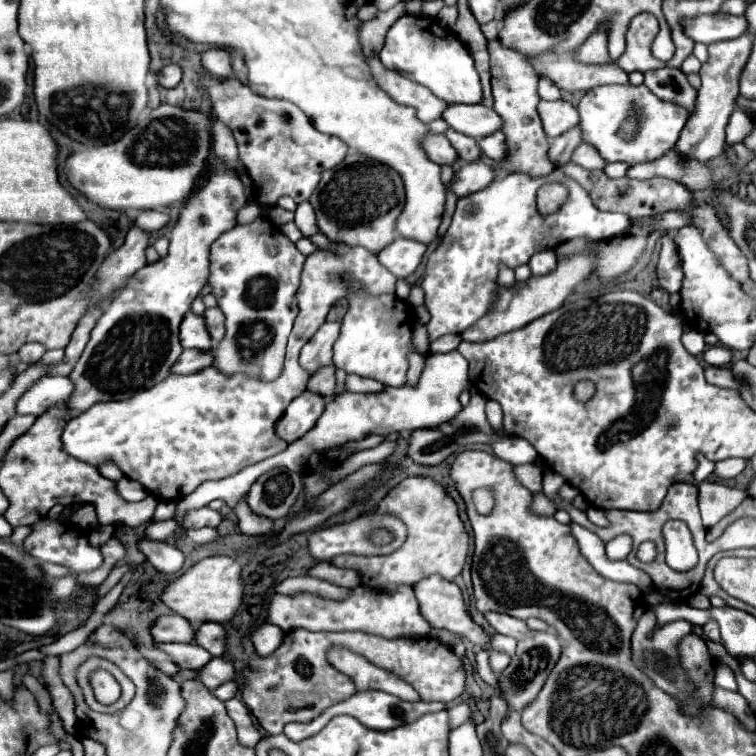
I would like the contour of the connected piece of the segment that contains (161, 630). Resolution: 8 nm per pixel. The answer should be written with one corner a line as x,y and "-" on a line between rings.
177,614
159,616
149,632
155,642
193,642
191,624

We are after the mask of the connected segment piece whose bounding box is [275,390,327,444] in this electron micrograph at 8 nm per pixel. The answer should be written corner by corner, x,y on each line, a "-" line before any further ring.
305,390
287,406
285,414
275,426
275,434
289,444
293,440
299,440
305,432
309,432
309,428
313,428
313,424
317,424
325,402
327,400
323,396

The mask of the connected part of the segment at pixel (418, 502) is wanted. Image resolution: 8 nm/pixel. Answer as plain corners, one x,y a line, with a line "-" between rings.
405,478
387,496
379,502
379,510
399,516
407,528
407,542
389,556
335,556
331,564
339,568
353,568
361,572
363,584
379,590
395,590
399,584
417,584
429,574
439,574
447,580
453,580
461,574
467,552
469,552
469,534
459,518
459,508
447,490
431,478

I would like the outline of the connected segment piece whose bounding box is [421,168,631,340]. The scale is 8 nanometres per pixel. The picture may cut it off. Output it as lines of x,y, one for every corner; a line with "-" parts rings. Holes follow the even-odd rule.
555,168
549,176
543,178
529,178
525,174
507,174
501,180
499,178
493,180
491,186
475,194
469,194
465,198
459,198
453,214
453,224
441,238
439,246
429,254
425,266
425,278
421,282
421,288
425,292
425,306
431,314
431,320
427,322
429,340
437,340
443,334
461,334
465,328
475,324
489,310
497,290
499,264
517,268
521,264
527,264
535,252
541,252
545,248
551,250
557,244
563,244
565,240
573,240
577,236
587,236
591,240
605,240
609,236
617,236
617,232
623,232
625,228
629,228
629,224
631,220
625,214
599,211
580,185
574,180
568,180
559,168
-
549,182
561,182
567,186
567,202
557,212
541,216
537,210
535,192
537,188

